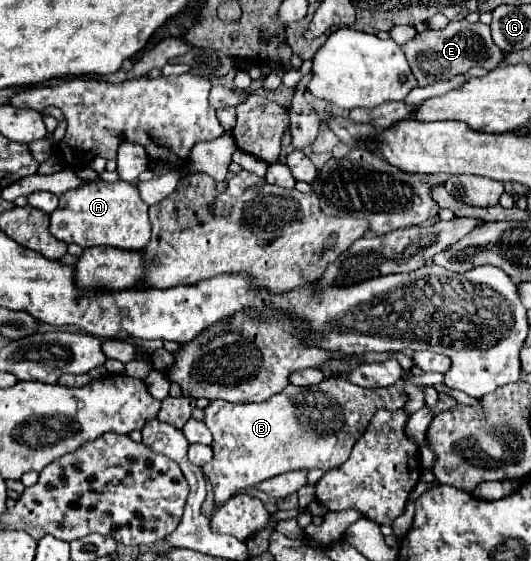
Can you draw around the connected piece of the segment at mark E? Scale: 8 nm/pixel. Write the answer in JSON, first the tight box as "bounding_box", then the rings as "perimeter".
{"bounding_box":[402,19,506,87],"perimeter":[[[466,19],[462,21],[450,21],[444,29],[426,29],[422,33],[416,33],[408,43],[402,45],[402,51],[410,63],[410,69],[418,81],[420,87],[434,85],[438,81],[450,81],[456,75],[468,73],[472,67],[482,67],[482,69],[496,69],[506,53],[492,41],[492,29],[490,25],[484,23],[470,23]]]}

